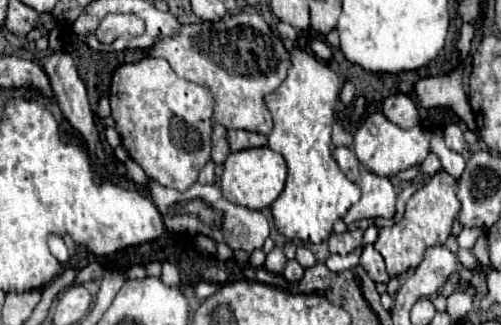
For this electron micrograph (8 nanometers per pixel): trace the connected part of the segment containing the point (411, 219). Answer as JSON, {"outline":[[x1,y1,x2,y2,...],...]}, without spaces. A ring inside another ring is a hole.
{"outline":[[445,170,437,172,435,176,429,178,427,184,423,184,407,202,405,216,395,222,391,228,381,228,379,238,375,242,375,248,381,252,387,264,389,276,397,276,407,272,409,268,417,268,419,262,423,260,423,252,429,246,441,246,451,234,453,220,459,214,461,202,455,196,457,190,457,180,449,176]]}

